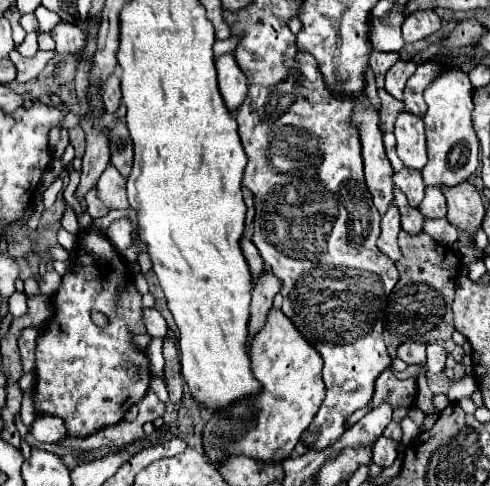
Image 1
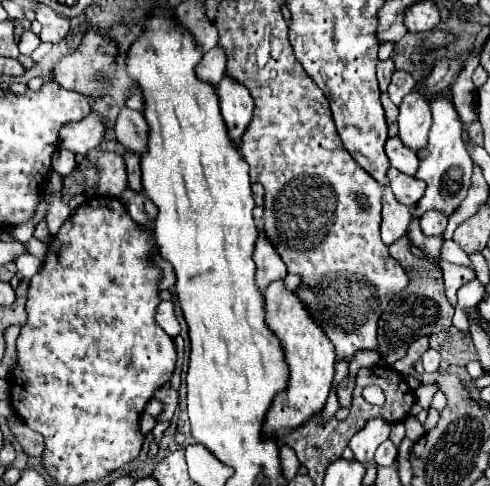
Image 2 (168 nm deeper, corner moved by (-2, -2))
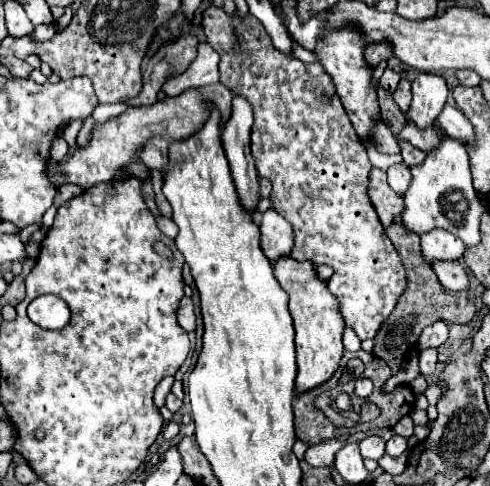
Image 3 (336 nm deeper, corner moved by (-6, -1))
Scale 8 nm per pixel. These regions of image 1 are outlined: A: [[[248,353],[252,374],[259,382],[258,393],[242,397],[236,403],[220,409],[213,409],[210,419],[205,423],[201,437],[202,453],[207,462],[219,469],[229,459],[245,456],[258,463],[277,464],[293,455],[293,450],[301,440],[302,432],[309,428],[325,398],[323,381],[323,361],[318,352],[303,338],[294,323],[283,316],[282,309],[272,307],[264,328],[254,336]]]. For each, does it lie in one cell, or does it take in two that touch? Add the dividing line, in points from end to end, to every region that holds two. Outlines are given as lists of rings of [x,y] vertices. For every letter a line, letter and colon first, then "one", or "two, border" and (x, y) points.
A: one

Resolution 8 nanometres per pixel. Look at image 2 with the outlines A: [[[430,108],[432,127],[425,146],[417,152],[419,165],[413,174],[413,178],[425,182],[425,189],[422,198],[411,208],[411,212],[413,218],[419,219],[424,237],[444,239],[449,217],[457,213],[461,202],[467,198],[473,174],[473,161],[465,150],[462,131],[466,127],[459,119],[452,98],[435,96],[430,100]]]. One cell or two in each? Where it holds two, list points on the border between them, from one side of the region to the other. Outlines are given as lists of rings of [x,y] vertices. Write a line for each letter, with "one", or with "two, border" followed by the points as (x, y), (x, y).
A: two, border (448, 217), (435, 209), (429, 209), (418, 218)

